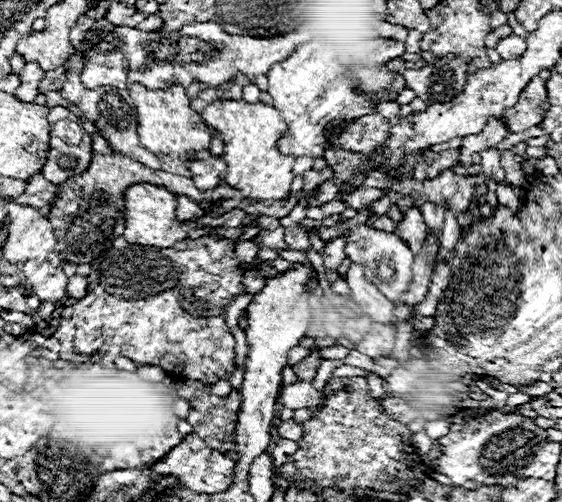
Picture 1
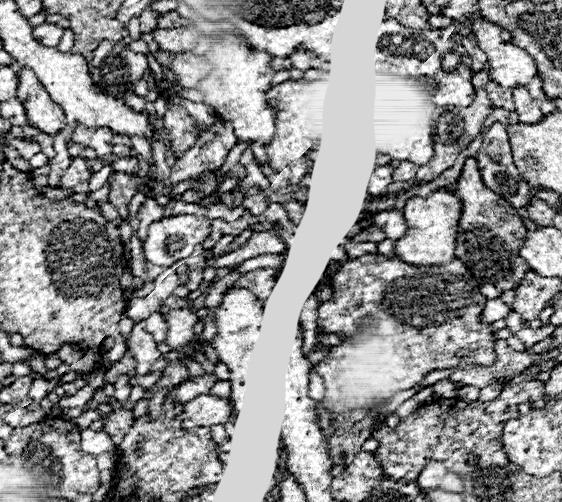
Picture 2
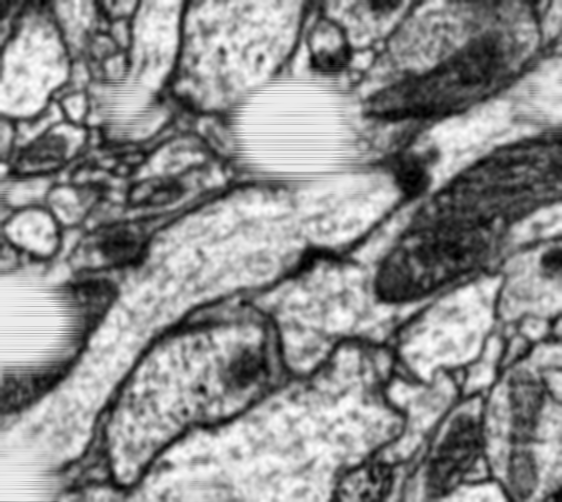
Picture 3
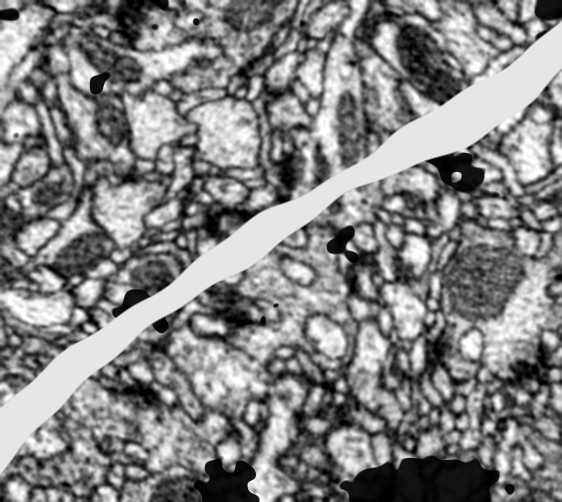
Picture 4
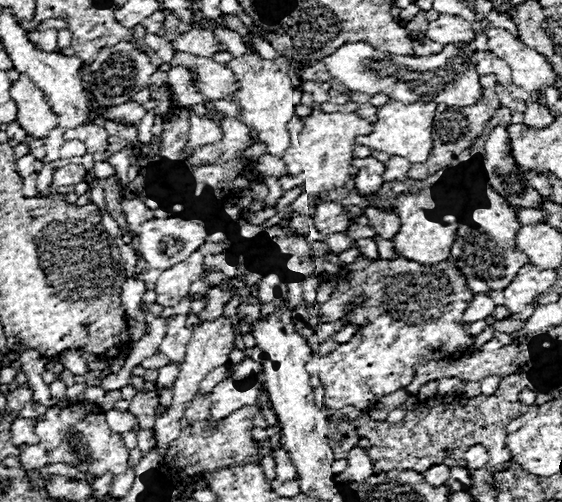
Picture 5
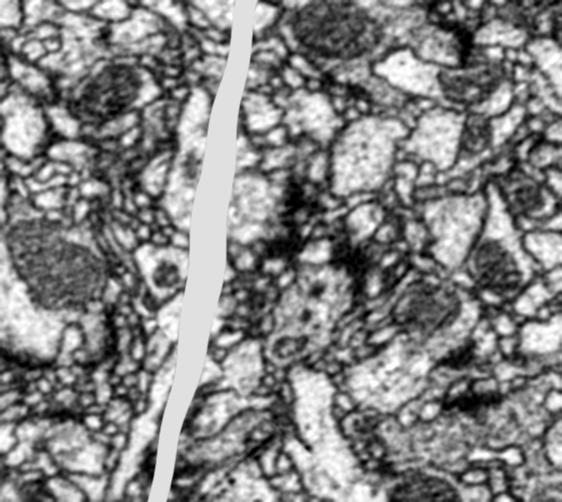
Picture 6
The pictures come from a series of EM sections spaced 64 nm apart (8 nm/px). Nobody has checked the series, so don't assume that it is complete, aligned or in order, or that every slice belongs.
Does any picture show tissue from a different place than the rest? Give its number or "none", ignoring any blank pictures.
3

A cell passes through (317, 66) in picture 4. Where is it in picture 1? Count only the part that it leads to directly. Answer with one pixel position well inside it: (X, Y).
(368, 81)

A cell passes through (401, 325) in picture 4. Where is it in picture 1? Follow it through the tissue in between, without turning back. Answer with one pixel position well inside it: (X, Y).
(379, 309)

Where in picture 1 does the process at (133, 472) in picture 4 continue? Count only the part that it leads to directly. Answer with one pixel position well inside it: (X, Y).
(127, 456)

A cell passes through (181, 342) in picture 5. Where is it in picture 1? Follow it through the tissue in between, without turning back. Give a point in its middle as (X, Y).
(380, 342)

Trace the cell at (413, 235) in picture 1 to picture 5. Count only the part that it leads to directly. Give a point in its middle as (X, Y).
(134, 211)

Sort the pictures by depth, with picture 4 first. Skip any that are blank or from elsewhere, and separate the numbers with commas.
4, 6, 5, 2, 1

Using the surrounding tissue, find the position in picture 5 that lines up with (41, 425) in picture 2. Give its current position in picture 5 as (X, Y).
(67, 403)

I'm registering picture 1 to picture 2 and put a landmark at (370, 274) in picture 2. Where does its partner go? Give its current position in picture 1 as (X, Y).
(197, 256)

